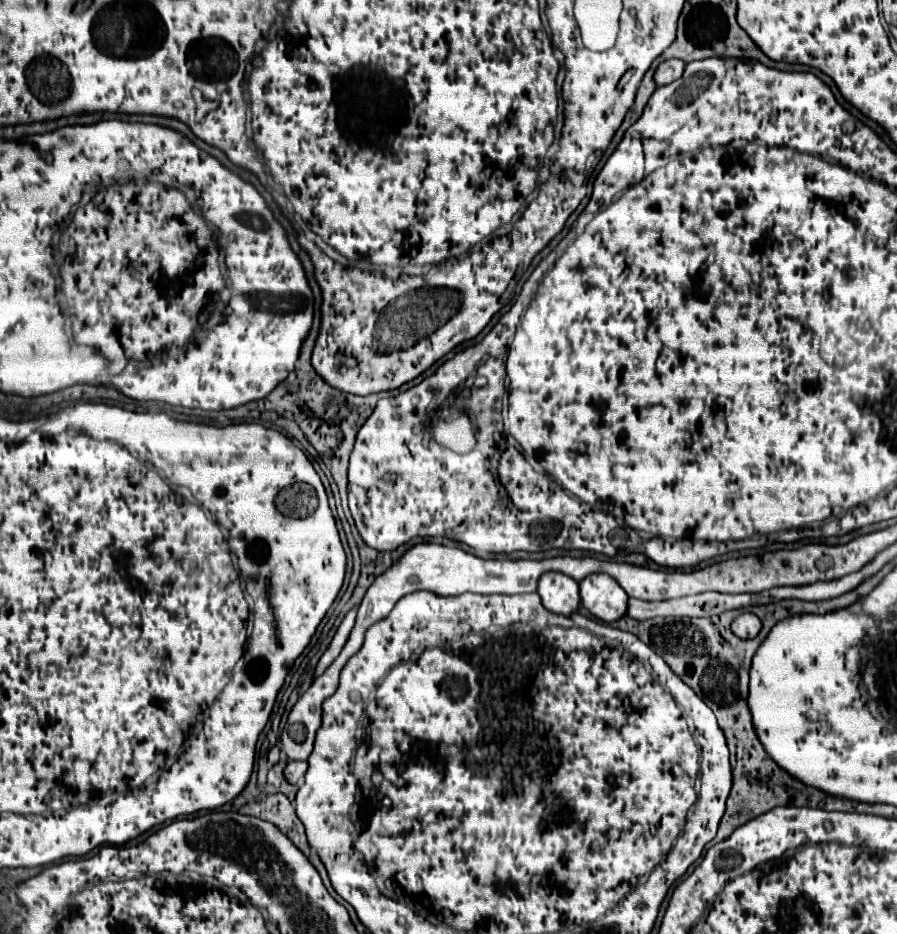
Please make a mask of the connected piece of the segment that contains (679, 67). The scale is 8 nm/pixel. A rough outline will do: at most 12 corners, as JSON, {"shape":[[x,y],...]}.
{"shape":[[666,60],[658,66],[654,80],[666,86],[682,76],[684,62]]}

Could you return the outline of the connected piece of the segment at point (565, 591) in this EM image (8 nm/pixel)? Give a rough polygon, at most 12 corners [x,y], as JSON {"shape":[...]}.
{"shape":[[556,572],[540,578],[546,610],[570,616],[580,606],[578,582]]}

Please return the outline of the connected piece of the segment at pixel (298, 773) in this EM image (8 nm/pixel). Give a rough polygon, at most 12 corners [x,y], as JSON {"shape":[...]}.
{"shape":[[288,762],[284,776],[290,784],[304,780],[306,762]]}

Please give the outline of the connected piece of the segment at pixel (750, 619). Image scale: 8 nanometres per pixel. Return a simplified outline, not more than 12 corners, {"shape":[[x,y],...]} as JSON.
{"shape":[[740,614],[732,632],[740,638],[756,638],[762,620],[754,614]]}

